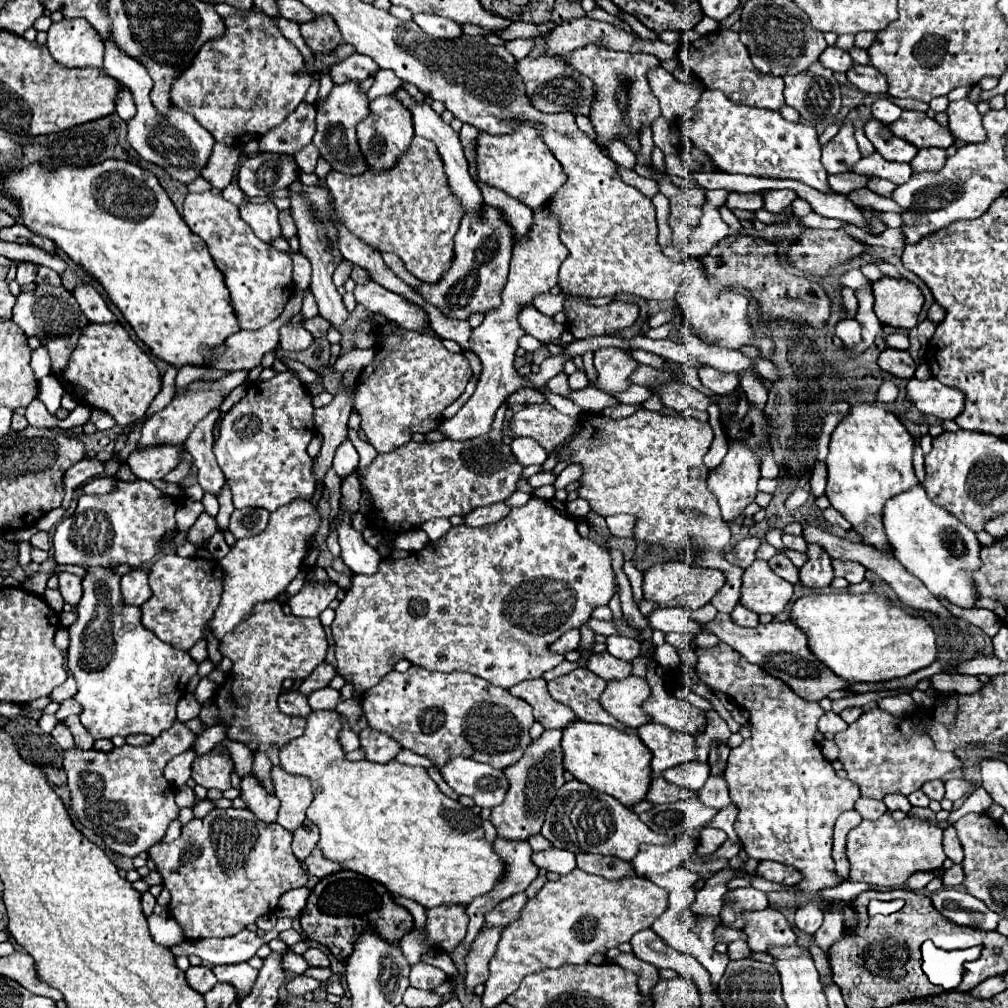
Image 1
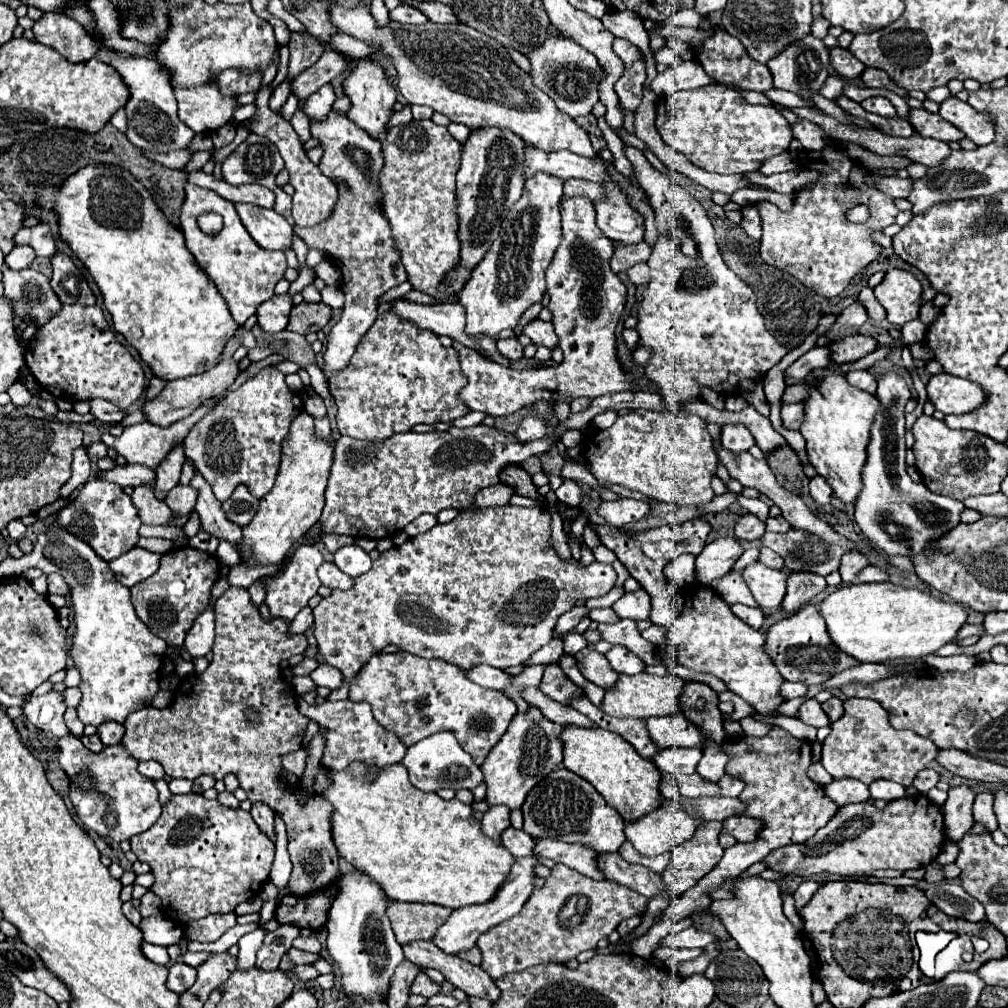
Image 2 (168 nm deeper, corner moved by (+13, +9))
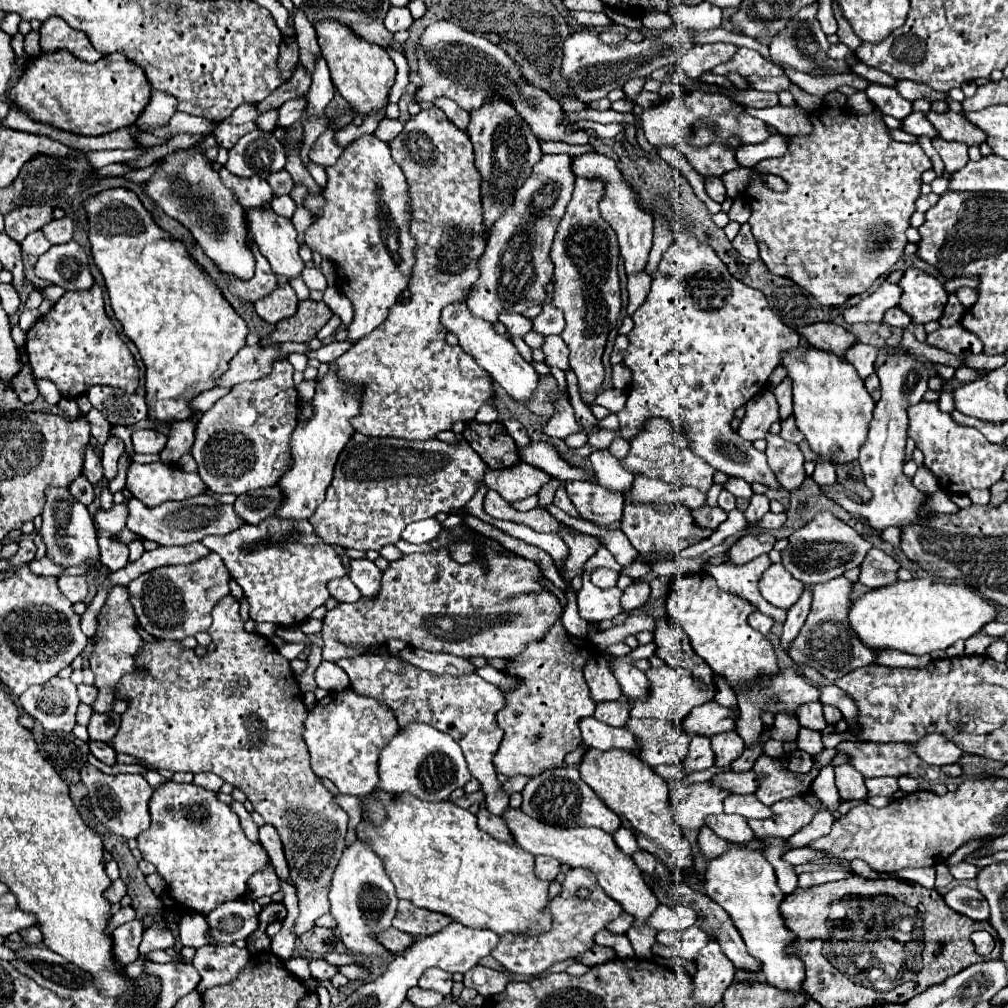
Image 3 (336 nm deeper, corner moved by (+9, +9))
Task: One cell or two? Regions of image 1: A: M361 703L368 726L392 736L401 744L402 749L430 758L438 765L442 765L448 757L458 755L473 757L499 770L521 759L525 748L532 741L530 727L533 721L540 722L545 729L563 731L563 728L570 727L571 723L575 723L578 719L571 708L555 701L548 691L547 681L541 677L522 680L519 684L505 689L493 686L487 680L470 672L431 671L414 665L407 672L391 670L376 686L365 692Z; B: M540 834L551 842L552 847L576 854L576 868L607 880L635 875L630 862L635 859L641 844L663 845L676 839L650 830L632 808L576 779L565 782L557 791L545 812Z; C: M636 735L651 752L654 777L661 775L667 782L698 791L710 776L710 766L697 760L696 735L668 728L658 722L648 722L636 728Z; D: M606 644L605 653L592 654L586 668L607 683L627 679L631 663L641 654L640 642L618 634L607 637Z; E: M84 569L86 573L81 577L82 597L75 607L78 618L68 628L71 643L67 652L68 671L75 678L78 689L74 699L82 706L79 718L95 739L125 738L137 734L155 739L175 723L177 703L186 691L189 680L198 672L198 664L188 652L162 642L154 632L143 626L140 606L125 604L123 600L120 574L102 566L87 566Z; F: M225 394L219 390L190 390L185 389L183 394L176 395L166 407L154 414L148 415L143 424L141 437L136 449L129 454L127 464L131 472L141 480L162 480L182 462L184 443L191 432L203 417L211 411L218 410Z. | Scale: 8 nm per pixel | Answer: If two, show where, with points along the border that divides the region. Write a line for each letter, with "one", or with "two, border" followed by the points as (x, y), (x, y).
A: two, border (508, 689), (513, 696), (524, 699), (530, 705), (534, 720)
B: two, border (576, 855), (584, 852), (608, 854), (625, 859), (629, 863)
C: two, border (696, 759), (668, 767), (659, 774)
D: two, border (605, 651), (608, 651), (618, 659), (630, 663)
E: one
F: two, border (183, 445), (179, 443), (160, 443), (136, 449)

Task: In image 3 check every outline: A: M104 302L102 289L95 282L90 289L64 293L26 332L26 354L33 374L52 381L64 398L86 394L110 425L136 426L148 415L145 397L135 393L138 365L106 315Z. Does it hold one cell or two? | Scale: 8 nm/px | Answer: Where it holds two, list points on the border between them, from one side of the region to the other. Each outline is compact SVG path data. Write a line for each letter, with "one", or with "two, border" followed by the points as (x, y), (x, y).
A: two, border (84, 393), (94, 384), (105, 384), (124, 390), (127, 393), (134, 393)

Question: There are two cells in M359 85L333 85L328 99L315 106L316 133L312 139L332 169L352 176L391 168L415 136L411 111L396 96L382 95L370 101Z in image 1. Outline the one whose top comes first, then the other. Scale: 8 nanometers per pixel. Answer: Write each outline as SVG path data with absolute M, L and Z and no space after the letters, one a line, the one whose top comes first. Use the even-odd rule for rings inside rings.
M342 83L333 85L326 101L316 105L316 133L312 144L319 150L320 156L329 162L332 169L347 175L356 176L370 171L367 161L359 147L356 126L369 116L367 95L360 91L360 83Z
M382 95L369 102L369 116L356 126L359 147L370 171L387 170L394 166L400 153L406 152L415 136L412 114L396 96Z

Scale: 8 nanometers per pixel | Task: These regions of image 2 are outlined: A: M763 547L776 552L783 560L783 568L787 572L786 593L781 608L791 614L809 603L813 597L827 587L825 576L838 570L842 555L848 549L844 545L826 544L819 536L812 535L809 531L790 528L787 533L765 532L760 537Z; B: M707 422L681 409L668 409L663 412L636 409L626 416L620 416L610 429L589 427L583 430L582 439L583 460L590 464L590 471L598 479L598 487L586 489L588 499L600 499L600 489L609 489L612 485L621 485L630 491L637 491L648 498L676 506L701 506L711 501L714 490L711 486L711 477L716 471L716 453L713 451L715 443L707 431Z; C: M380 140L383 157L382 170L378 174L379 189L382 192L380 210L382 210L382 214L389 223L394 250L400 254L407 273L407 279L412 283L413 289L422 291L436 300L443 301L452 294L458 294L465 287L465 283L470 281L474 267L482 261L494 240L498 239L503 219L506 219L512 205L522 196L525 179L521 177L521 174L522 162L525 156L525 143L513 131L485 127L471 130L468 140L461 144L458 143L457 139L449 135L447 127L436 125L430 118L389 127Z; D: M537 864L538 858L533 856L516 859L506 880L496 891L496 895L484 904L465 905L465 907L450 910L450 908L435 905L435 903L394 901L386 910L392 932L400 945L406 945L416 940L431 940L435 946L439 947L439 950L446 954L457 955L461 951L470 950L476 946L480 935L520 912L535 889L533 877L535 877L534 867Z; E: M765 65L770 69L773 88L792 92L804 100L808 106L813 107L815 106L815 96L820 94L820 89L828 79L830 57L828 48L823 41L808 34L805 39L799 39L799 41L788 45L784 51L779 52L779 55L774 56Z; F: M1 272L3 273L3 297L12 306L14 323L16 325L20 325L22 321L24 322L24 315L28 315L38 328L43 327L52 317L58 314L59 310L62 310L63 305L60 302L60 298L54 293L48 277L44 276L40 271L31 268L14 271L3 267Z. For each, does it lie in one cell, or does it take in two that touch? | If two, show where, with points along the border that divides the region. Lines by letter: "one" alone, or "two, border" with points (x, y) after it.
A: two, border (787, 572), (805, 570), (824, 576)
B: one
C: two, border (463, 144), (454, 178), (455, 232), (459, 241), (457, 263), (436, 287), (449, 295)
D: two, border (452, 910), (434, 933), (431, 940)
E: one
F: one

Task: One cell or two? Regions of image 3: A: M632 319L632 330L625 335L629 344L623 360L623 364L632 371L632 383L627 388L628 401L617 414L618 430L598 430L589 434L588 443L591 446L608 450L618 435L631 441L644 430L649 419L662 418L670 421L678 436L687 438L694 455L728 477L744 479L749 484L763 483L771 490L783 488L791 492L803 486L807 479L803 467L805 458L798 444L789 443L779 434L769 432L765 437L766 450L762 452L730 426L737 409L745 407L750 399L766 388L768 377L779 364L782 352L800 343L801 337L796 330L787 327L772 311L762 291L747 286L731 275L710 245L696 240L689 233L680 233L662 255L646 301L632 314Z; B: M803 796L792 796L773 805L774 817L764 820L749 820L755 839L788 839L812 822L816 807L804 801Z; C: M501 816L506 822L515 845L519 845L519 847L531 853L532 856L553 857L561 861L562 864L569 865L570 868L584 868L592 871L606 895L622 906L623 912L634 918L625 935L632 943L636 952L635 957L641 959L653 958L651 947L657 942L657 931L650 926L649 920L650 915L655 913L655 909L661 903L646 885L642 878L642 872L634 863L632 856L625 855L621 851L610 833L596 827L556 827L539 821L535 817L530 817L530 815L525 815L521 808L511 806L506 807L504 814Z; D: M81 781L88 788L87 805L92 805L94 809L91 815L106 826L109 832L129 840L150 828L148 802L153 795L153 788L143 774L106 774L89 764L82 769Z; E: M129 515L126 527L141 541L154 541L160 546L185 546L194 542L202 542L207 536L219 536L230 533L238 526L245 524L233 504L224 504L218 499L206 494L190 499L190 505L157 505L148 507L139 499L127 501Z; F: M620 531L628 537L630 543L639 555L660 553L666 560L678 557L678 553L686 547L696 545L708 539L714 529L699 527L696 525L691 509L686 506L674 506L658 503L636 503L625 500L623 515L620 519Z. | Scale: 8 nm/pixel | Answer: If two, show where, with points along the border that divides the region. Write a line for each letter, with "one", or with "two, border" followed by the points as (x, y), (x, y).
A: two, border (765, 452), (766, 461), (773, 473), (773, 477), (783, 487)
B: one
C: one
D: one
E: one
F: one

